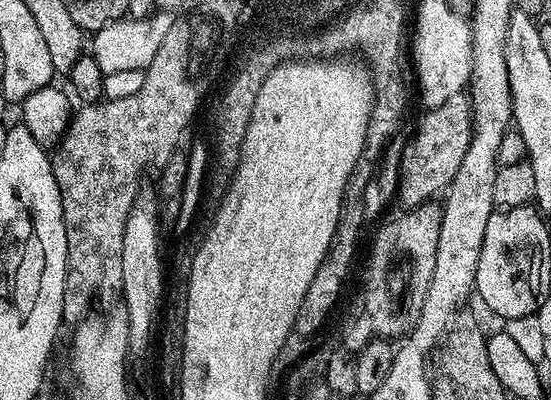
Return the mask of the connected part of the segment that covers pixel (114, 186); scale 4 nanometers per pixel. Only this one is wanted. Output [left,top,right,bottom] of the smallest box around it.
[50,29,202,326]

